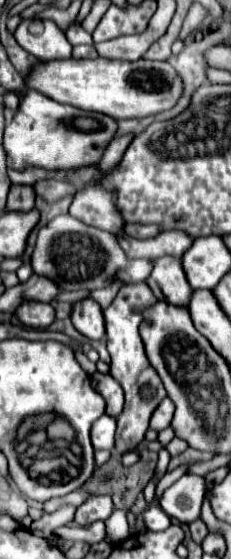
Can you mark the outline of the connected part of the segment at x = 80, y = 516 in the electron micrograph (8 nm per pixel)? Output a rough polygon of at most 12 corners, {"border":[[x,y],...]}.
{"border":[[91,496],[77,512],[75,522],[89,526],[107,520],[113,512],[109,496]]}

